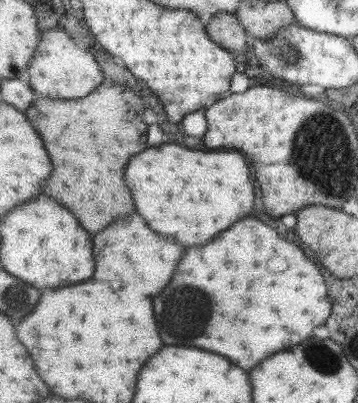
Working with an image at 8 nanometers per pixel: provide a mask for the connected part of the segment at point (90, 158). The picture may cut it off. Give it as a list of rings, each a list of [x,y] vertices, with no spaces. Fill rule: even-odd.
[[[98,86],[88,96],[72,102],[35,97],[24,112],[34,130],[38,132],[38,136],[42,138],[42,144],[52,162],[52,172],[48,180],[42,182],[42,194],[68,208],[86,232],[100,232],[116,216],[134,212],[134,204],[124,186],[122,174],[126,160],[146,148],[146,124],[140,118],[142,112],[144,112],[142,100],[124,86],[110,86],[110,88]]]

